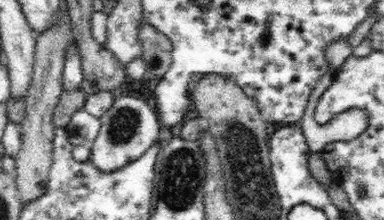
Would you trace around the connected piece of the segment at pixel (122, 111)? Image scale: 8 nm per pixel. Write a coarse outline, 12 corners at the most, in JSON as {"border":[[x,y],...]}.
{"border":[[116,98],[88,160],[118,170],[160,141],[152,107]]}

